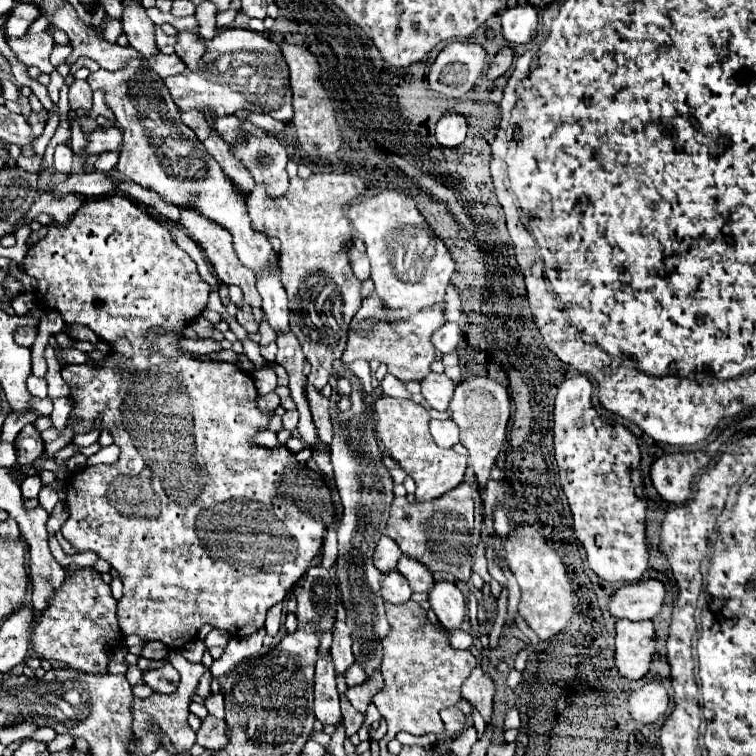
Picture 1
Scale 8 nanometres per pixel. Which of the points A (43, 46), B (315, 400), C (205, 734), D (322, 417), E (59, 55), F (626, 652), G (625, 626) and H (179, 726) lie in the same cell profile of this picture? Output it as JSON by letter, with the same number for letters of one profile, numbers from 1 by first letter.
{"A":1,"B":2,"C":3,"D":2,"E":4,"F":5,"G":5,"H":6}

